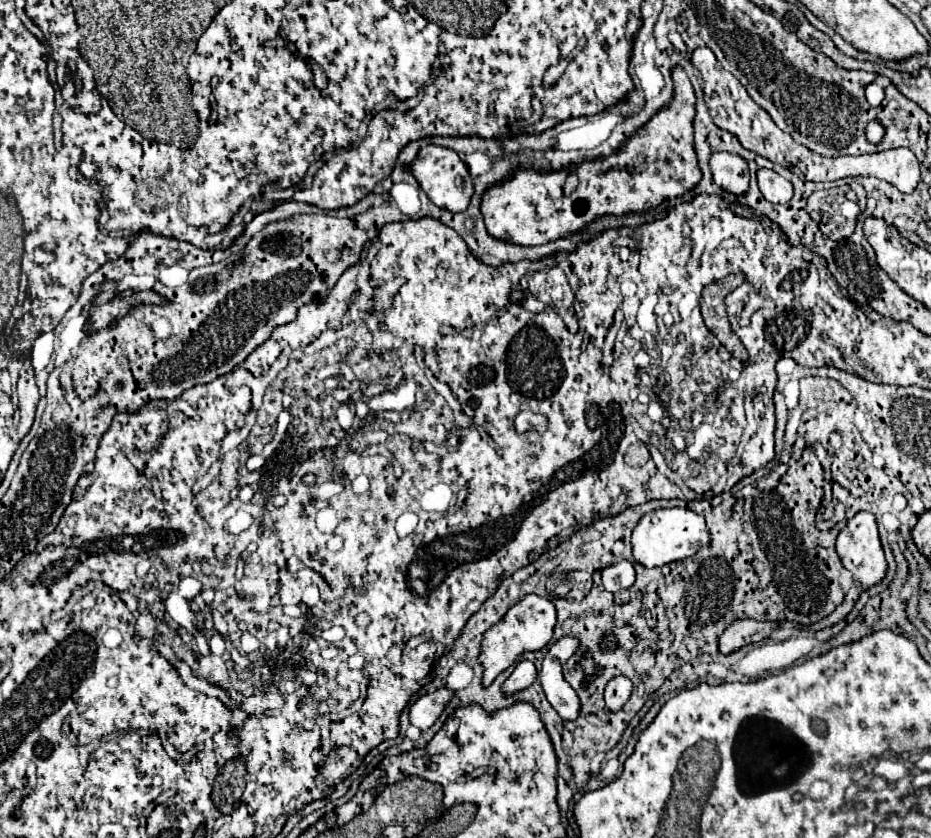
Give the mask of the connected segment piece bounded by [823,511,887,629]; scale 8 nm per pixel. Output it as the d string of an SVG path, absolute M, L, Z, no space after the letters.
M861 511L857 513L853 519L847 521L845 529L839 531L839 537L837 537L837 555L841 557L841 563L853 573L853 595L847 595L845 603L841 603L831 615L827 615L823 619L823 629L825 627L831 627L835 623L839 623L841 619L847 617L847 613L851 611L853 607L853 601L859 597L857 593L879 583L883 577L885 577L885 571L887 571L887 561L885 561L885 553L881 549L881 541L879 541L879 533L877 533L877 523L875 523L875 515L873 513L867 513L867 511Z

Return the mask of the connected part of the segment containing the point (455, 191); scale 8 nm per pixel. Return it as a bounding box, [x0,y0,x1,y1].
[411,145,473,211]

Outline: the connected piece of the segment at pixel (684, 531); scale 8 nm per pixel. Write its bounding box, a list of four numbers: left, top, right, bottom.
[631,507,709,567]

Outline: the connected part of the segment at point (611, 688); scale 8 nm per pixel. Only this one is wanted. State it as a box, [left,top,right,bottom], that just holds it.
[604,676,632,711]

